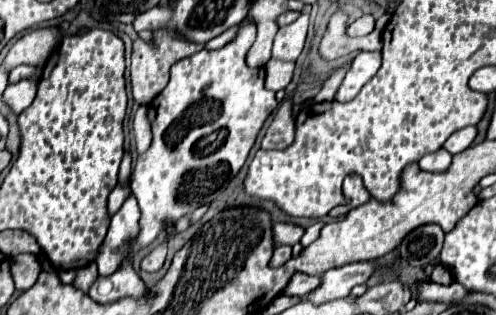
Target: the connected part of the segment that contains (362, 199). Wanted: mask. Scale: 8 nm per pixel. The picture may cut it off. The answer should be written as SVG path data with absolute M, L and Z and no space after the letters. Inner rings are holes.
M351 174L351 176L345 178L345 182L343 182L343 196L347 198L347 202L341 204L341 206L337 206L337 208L333 208L333 210L329 212L331 218L345 216L351 208L361 206L361 204L365 204L365 202L371 198L371 194L363 188L361 176L357 176L357 174Z

